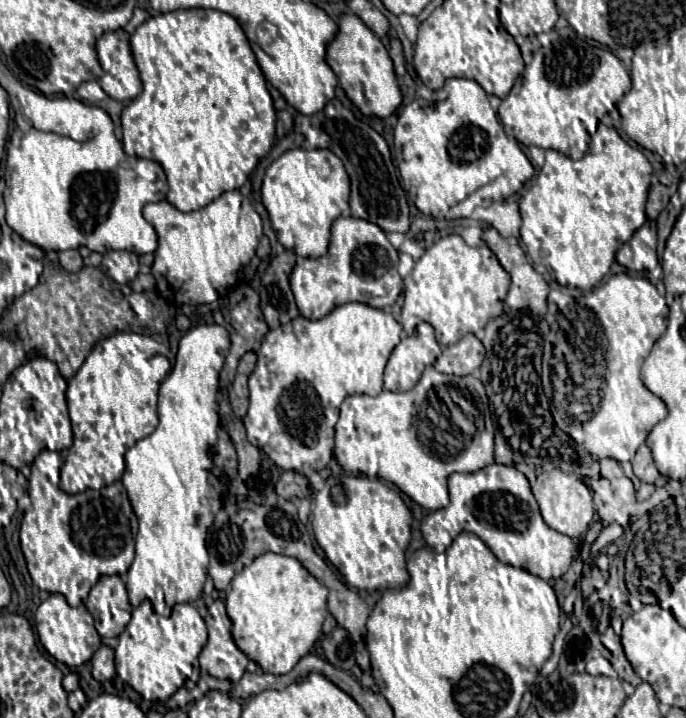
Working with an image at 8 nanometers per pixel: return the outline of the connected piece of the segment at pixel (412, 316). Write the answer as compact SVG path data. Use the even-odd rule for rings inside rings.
M447 235L425 251L415 263L413 273L403 281L405 301L401 317L405 333L411 335L419 321L427 321L433 325L437 341L451 345L467 333L477 333L489 319L503 313L503 299L507 297L511 277L487 245L469 247L459 235Z

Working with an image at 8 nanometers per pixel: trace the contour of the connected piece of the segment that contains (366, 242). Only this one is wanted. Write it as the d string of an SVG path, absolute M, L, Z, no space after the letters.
M339 217L331 225L329 253L319 259L303 259L293 267L289 277L291 291L297 297L297 307L307 319L321 319L333 307L343 303L365 303L375 309L389 307L397 301L403 281L397 273L397 251L387 241L385 233L363 219Z

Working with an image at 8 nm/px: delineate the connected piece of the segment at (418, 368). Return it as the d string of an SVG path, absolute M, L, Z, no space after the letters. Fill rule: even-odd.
M417 335L403 337L393 349L385 367L385 389L387 391L409 391L419 381L423 369L433 365L439 355L437 345L425 345Z

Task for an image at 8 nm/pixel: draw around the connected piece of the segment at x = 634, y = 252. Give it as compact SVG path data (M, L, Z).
M647 221L639 231L635 231L633 239L627 241L617 251L619 265L627 267L629 271L649 271L657 267L657 229L655 221Z

